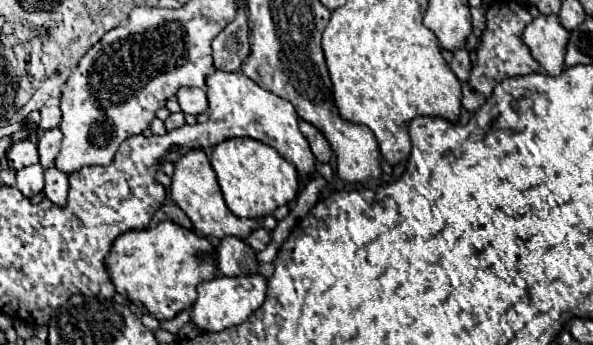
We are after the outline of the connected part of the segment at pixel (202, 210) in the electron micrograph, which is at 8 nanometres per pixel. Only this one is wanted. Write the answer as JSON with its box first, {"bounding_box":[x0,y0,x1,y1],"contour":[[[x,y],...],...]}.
{"bounding_box":[169,149,259,239],"contour":[[[201,149],[187,151],[175,163],[169,195],[185,211],[185,215],[191,219],[195,231],[205,235],[205,237],[223,239],[227,235],[233,235],[233,237],[243,239],[259,225],[259,221],[255,221],[255,219],[239,219],[227,209],[227,205],[223,201],[223,195],[221,195],[221,189],[219,189],[219,183],[217,183],[217,177],[215,177],[215,171],[213,171],[207,155]]]}

